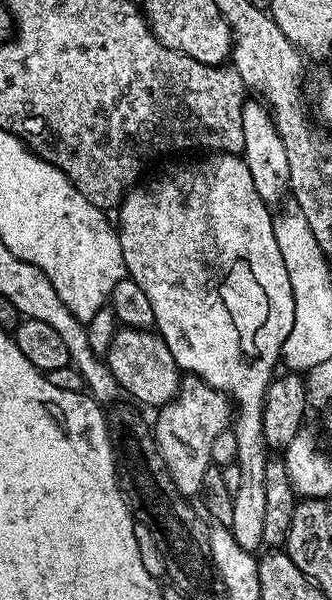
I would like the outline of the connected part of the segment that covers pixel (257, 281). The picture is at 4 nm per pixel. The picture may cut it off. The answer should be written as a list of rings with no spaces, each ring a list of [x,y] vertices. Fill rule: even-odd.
[[[210,152],[199,162],[190,162],[155,182],[143,181],[135,185],[122,200],[122,205],[117,207],[116,229],[120,248],[124,252],[124,264],[129,277],[144,288],[144,296],[148,296],[152,304],[152,316],[157,333],[162,335],[164,344],[168,344],[168,352],[176,360],[179,371],[190,376],[203,378],[213,390],[220,390],[236,403],[236,413],[232,418],[232,429],[236,436],[236,450],[238,456],[236,465],[240,468],[240,488],[234,493],[232,500],[232,524],[229,526],[236,544],[245,550],[257,551],[261,547],[262,533],[264,532],[264,502],[265,502],[265,466],[268,459],[268,447],[264,440],[264,424],[262,423],[262,405],[266,389],[269,388],[275,377],[274,365],[279,365],[282,356],[282,345],[288,340],[288,332],[292,332],[294,319],[294,301],[292,300],[292,284],[288,281],[288,268],[284,268],[284,259],[280,256],[280,247],[276,244],[274,235],[274,218],[270,214],[271,207],[263,202],[260,192],[256,192],[256,184],[252,184],[252,172],[248,172],[246,161],[236,154],[223,154]]]

